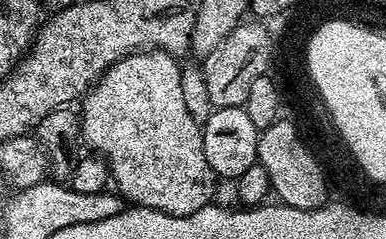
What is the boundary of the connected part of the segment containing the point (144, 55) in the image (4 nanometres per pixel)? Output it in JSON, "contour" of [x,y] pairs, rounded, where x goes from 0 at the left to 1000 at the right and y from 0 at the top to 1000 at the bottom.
{"contour":[[[381,205],[352,213],[342,230],[324,230],[311,255],[301,255],[282,289],[254,326],[254,343],[223,385],[207,431],[207,510],[212,519],[210,594],[233,611],[241,644],[272,665],[277,699],[285,703],[285,745],[301,770],[303,812],[313,816],[329,854],[350,866],[381,866],[415,891],[438,900],[495,900],[508,874],[528,874],[547,862],[554,816],[554,762],[560,736],[549,690],[539,690],[539,657],[528,657],[528,590],[523,586],[523,536],[487,473],[487,439],[477,439],[477,356],[472,351],[472,280],[453,234],[438,230],[433,213]]]}

